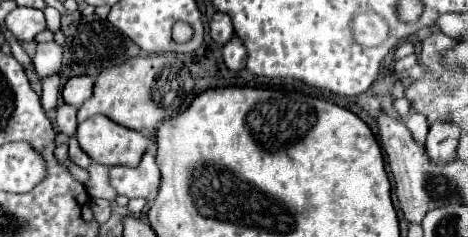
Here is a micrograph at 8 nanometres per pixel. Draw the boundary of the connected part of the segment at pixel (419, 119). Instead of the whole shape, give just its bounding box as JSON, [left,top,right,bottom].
[407,113,429,145]

